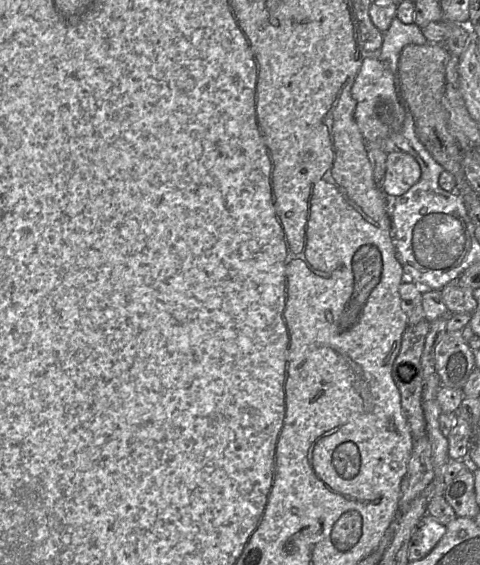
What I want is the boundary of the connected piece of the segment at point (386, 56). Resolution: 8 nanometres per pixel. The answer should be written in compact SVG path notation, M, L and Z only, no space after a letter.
M396 17L390 27L383 32L383 43L378 58L383 61L397 79L399 90L398 62L402 49L408 44L424 45L428 41L421 28L415 23L405 24Z

